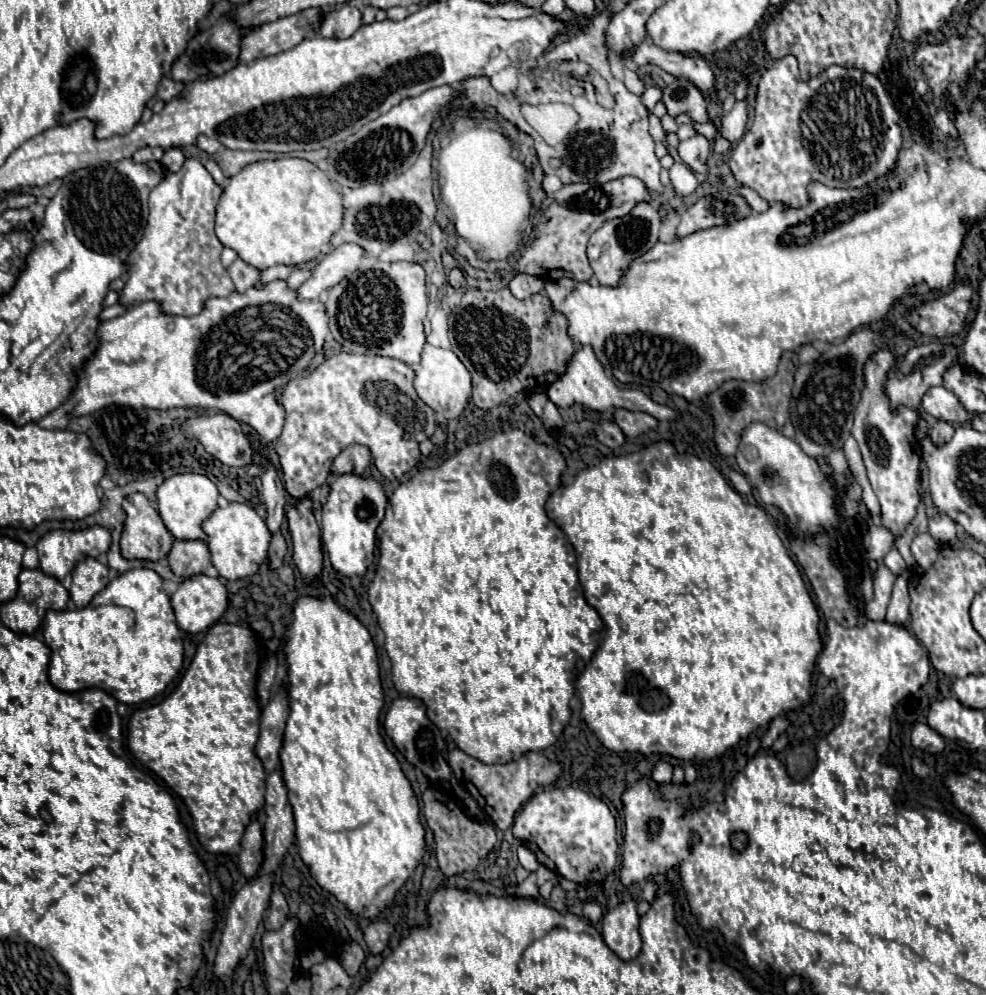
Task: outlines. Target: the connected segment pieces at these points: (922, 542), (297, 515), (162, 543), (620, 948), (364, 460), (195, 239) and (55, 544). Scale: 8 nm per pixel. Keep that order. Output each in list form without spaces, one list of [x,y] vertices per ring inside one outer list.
[[[917,534],[911,542],[911,552],[917,560],[917,564],[921,568],[931,568],[933,562],[937,560],[937,554],[939,554],[939,546],[935,544],[935,540],[929,536],[929,534]]]
[[[301,498],[295,506],[287,506],[289,532],[293,540],[293,562],[305,580],[313,580],[321,572],[321,528],[313,514],[313,500]]]
[[[139,492],[123,500],[125,524],[121,532],[121,554],[127,560],[163,560],[173,544],[157,508]]]
[[[629,900],[607,912],[601,920],[601,936],[621,960],[633,960],[641,952],[637,904]]]
[[[351,444],[335,458],[333,472],[337,472],[337,474],[345,474],[345,472],[363,474],[363,470],[369,466],[369,460],[371,460],[369,448],[365,448],[363,444]]]
[[[187,158],[179,172],[167,174],[167,178],[157,188],[153,188],[153,192],[149,194],[149,220],[143,238],[129,256],[131,268],[127,272],[125,288],[121,290],[121,304],[157,300],[163,312],[167,314],[195,316],[203,310],[205,300],[209,300],[211,296],[229,296],[235,290],[227,270],[221,266],[219,260],[223,244],[213,232],[215,206],[219,202],[221,192],[221,186],[213,180],[213,176],[197,158]]]
[[[103,526],[85,530],[51,530],[35,544],[39,566],[45,574],[63,580],[75,564],[87,556],[99,558],[111,546],[111,534]]]

